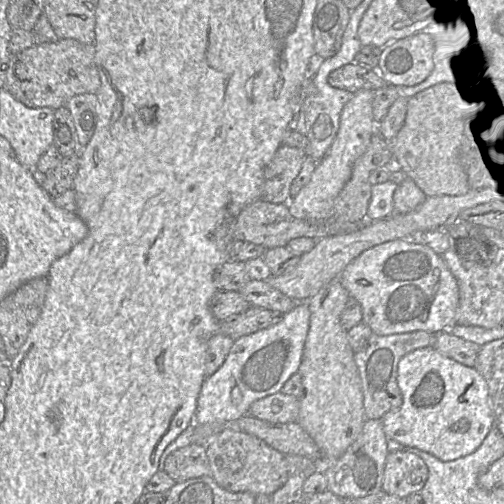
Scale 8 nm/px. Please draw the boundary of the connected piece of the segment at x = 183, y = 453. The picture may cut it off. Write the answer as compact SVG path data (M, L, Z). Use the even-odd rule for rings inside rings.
M192 442L176 449L167 457L163 471L176 483L210 475L206 445Z

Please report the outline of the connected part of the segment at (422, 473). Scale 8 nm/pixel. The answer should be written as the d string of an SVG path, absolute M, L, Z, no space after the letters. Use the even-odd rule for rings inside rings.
M392 451L386 458L382 490L405 499L421 492L428 476L428 467L419 456L407 451Z

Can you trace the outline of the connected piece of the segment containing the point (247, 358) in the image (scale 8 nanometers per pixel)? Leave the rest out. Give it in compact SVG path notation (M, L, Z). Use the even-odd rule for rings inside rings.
M298 302L278 323L236 339L222 365L202 383L194 424L235 421L248 414L256 400L279 392L284 383L298 373L309 327L307 302Z

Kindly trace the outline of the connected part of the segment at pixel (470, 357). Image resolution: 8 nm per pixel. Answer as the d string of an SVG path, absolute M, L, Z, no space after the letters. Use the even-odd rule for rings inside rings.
M449 331L437 334L433 347L446 357L449 357L465 366L474 367L481 346L455 336Z

